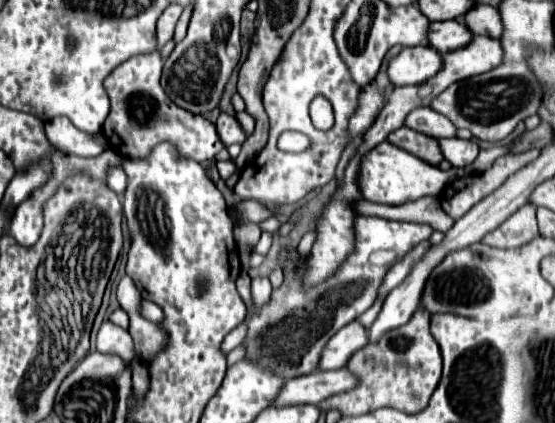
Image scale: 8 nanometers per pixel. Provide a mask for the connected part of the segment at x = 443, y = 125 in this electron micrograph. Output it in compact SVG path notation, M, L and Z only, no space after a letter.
M417 107L413 109L407 119L405 119L405 125L415 129L415 131L421 131L429 137L435 137L435 139L443 139L443 137L455 137L457 135L457 127L445 119L441 113L433 111L431 107Z

